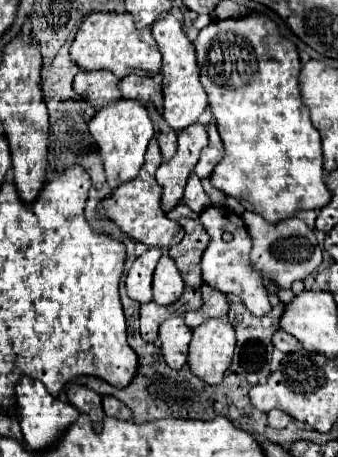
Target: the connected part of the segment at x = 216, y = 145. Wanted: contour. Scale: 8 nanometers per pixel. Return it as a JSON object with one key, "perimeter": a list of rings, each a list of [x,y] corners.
{"perimeter":[[[214,123],[208,127],[208,137],[210,137],[210,143],[208,143],[208,147],[202,151],[200,161],[198,161],[198,165],[194,167],[194,173],[196,173],[200,179],[210,177],[210,173],[212,173],[214,167],[216,167],[216,163],[218,163],[218,161],[222,159],[222,155],[224,155],[224,147],[222,147],[222,141],[220,141],[220,135],[218,135],[218,129],[216,129]]]}

